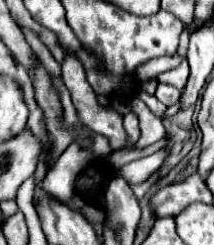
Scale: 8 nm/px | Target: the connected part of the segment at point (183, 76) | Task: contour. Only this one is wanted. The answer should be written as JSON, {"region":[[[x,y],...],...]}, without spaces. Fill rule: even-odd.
{"region":[[[183,60],[177,68],[167,70],[167,72],[163,72],[163,74],[159,74],[159,76],[157,76],[157,80],[159,80],[159,82],[163,82],[163,84],[171,84],[171,86],[175,86],[175,88],[179,88],[179,90],[183,90],[183,88],[185,88],[185,84],[187,84],[187,76],[189,76],[189,68],[187,68],[187,60]]]}

